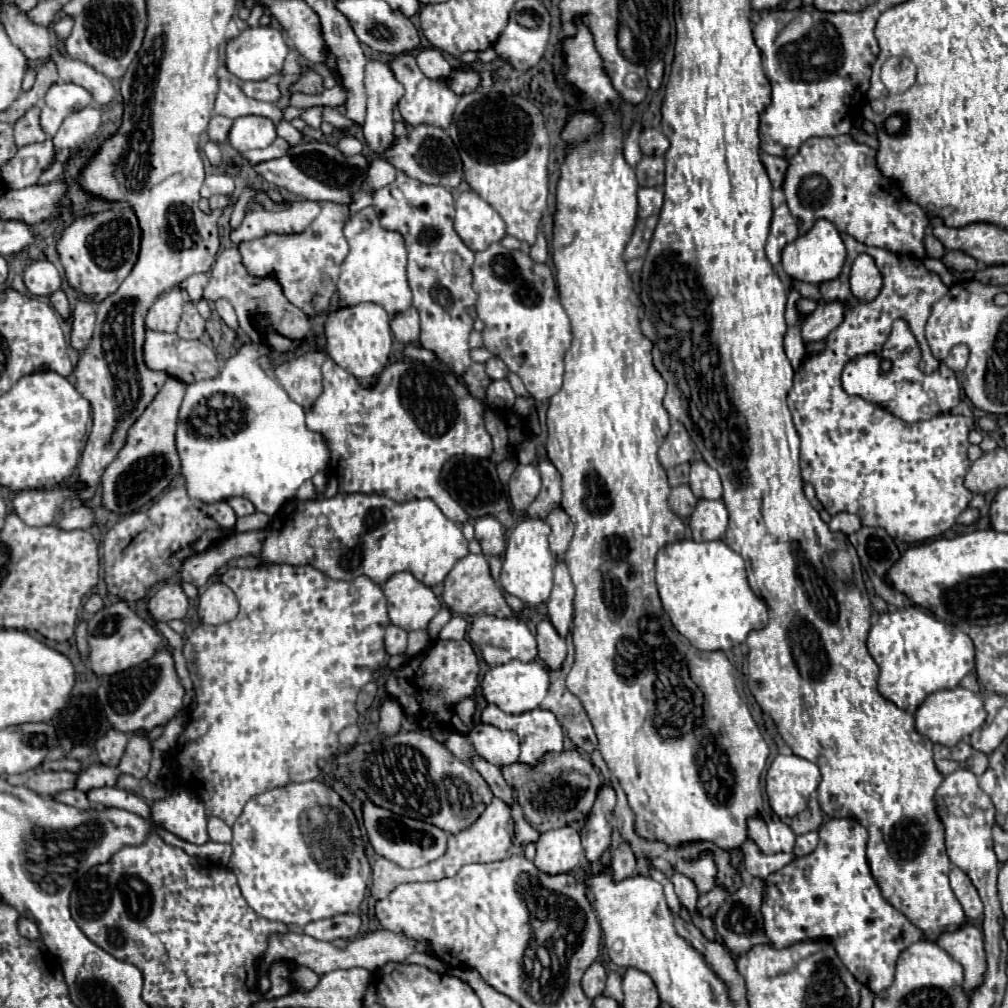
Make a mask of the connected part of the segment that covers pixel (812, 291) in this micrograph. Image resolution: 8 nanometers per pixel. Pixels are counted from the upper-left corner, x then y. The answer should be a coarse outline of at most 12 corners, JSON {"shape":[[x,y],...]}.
{"shape":[[791,281],[805,299],[821,301],[819,285]]}

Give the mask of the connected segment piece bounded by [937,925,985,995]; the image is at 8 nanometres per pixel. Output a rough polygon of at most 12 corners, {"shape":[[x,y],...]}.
{"shape":[[973,925],[943,933],[937,945],[963,967],[971,995],[985,975],[983,933]]}

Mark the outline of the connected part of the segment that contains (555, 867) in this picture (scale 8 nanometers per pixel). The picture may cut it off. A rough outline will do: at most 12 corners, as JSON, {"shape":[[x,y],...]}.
{"shape":[[573,827],[545,831],[535,865],[549,875],[569,873],[581,861]]}

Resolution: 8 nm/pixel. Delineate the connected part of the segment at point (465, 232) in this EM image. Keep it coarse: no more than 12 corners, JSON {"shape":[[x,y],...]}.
{"shape":[[475,191],[455,201],[455,231],[469,249],[501,241],[505,223]]}

